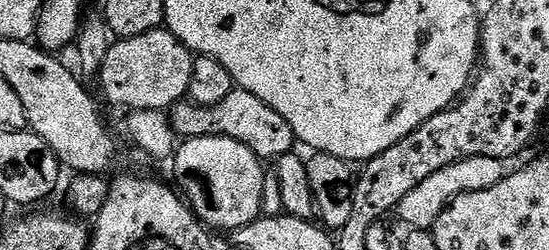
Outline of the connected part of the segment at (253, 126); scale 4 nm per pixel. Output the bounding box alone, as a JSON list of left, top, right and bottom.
[169,87,296,159]

